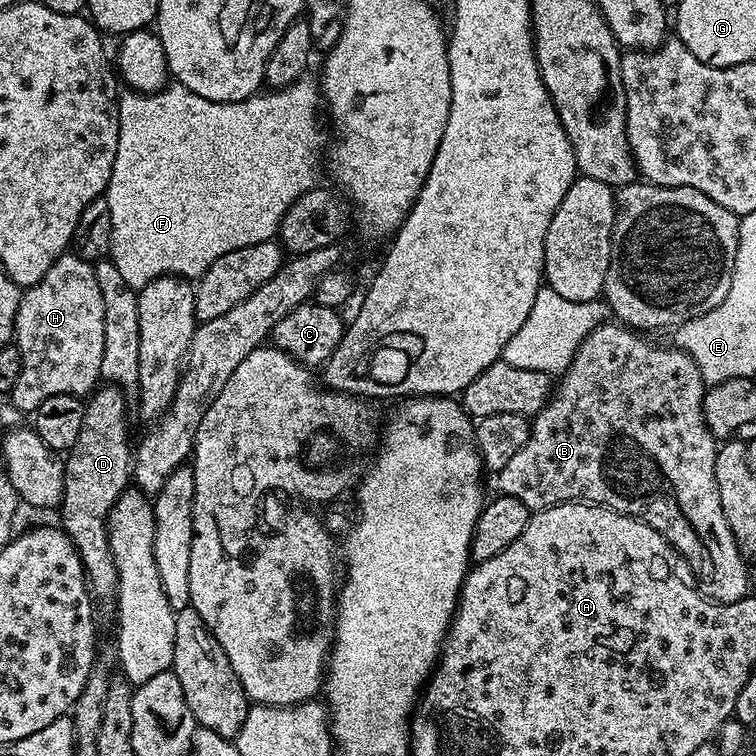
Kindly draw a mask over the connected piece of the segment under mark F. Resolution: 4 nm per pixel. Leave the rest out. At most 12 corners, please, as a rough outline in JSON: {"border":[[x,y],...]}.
{"border":[[120,96],[111,262],[139,290],[273,239],[322,97]]}

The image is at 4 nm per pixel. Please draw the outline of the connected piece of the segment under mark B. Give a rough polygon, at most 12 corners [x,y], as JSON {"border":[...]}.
{"border":[[600,324],[494,480],[661,532],[718,604],[749,595],[706,385]]}

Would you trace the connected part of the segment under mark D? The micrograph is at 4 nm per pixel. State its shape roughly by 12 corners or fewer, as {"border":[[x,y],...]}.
{"border":[[87,397],[59,523],[104,616],[117,603],[108,515],[130,484],[128,404]]}

